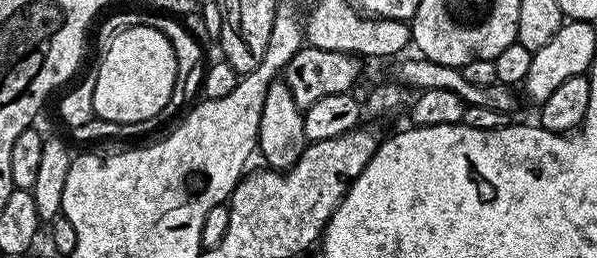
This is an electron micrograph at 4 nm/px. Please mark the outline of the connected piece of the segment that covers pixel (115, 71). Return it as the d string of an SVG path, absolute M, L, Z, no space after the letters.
M149 23L123 29L107 45L99 69L94 70L93 111L100 121L109 123L141 123L160 116L171 103L177 59L169 39Z

